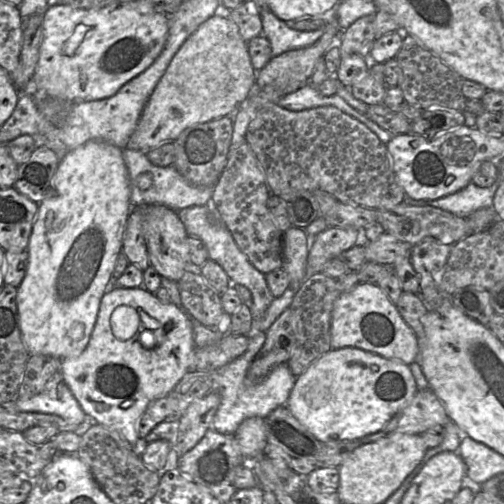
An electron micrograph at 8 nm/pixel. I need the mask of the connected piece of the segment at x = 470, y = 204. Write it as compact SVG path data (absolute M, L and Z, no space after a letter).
M498 174L495 183L489 187L480 187L471 182L463 189L442 198L415 200L407 196L403 203L410 206L432 206L467 218L471 213L481 208L493 206L493 198L501 181L502 178Z

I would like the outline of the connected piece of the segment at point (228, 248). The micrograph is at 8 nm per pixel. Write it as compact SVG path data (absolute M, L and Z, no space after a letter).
M212 205L192 206L177 212L186 232L189 236L199 238L205 245L209 259L218 263L226 272L231 284L243 285L251 293L252 303L250 307L252 319L260 319L274 300L271 294L265 274L257 270L249 261L247 256L240 250L234 241L230 231L226 228L224 222L214 211Z

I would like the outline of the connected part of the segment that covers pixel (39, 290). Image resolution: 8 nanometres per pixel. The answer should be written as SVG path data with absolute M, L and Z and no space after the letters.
M91 140L67 152L59 162L53 189L57 194L39 204L27 249L27 272L18 287L17 308L22 341L29 354L64 359L80 355L87 347L101 299L112 284L112 272L122 252L131 211L130 184L123 149L106 141Z

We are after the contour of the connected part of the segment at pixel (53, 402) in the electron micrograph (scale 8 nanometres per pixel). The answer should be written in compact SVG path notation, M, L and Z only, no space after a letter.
M60 372L49 379L41 393L27 400L17 397L12 404L20 412L55 414L73 425L91 419L82 410Z

